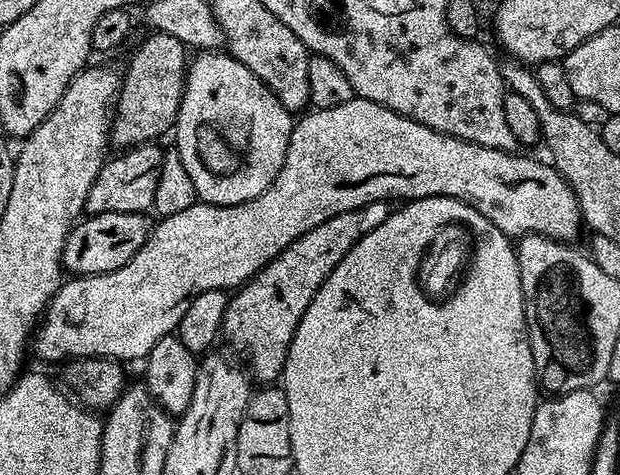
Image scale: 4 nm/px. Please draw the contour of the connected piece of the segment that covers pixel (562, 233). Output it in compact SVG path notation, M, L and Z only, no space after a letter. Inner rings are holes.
M358 97L345 101L345 105L333 105L333 109L308 110L303 117L300 123L298 120L292 126L289 149L277 177L260 195L228 207L197 201L182 213L164 215L152 226L145 245L141 245L121 269L68 278L47 302L47 309L33 335L33 351L47 363L62 364L88 357L146 360L153 345L178 328L194 296L206 291L242 287L270 259L297 241L297 237L321 225L321 221L329 221L329 217L337 217L337 213L373 201L410 201L440 195L477 209L509 237L543 235L546 239L570 244L579 235L583 223L579 202L563 174L550 162L542 163L520 153L489 149L458 139L456 135L443 135L387 107Z

